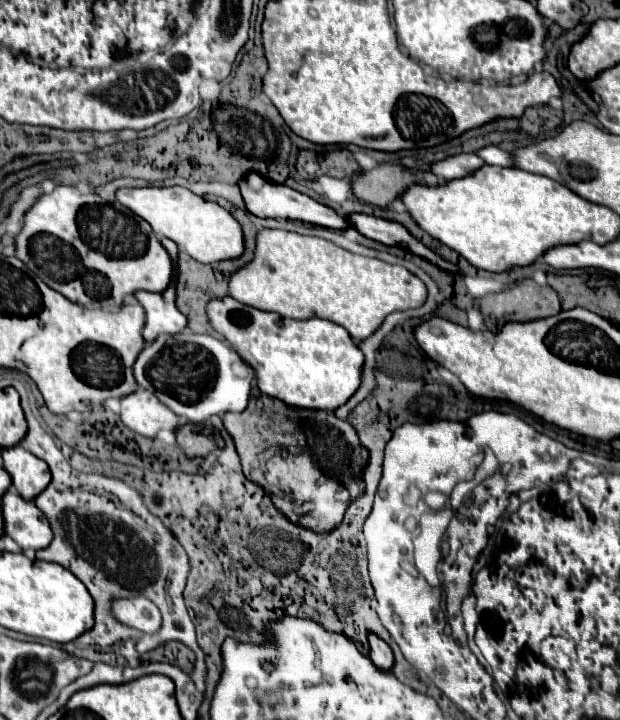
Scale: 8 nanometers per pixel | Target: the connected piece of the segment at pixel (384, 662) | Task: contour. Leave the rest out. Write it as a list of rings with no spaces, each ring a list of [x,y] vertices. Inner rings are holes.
[[[368,635],[370,639],[370,661],[374,663],[374,667],[378,667],[380,671],[390,671],[394,665],[394,655],[390,651],[390,647],[376,635]]]

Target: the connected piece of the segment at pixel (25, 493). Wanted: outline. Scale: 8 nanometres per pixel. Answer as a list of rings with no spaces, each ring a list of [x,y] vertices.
[[[22,445],[4,449],[2,459],[4,459],[4,469],[10,473],[12,483],[16,485],[18,493],[24,499],[34,499],[48,487],[50,483],[48,465],[30,451],[26,451]]]

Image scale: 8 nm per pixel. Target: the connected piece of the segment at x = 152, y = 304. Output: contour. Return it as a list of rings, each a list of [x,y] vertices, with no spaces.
[[[170,287],[170,289],[166,289],[166,293],[160,293],[160,295],[146,293],[146,291],[136,293],[138,301],[142,303],[142,307],[146,311],[146,325],[144,325],[146,343],[152,343],[162,333],[176,335],[186,329],[188,319],[176,307],[174,291],[176,289]]]

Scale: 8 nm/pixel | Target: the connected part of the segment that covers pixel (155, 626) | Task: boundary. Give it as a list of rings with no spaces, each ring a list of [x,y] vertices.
[[[136,597],[136,599],[120,599],[112,605],[116,619],[120,619],[120,623],[124,625],[132,625],[140,631],[152,633],[160,629],[160,611],[156,611],[156,605],[144,597]]]

